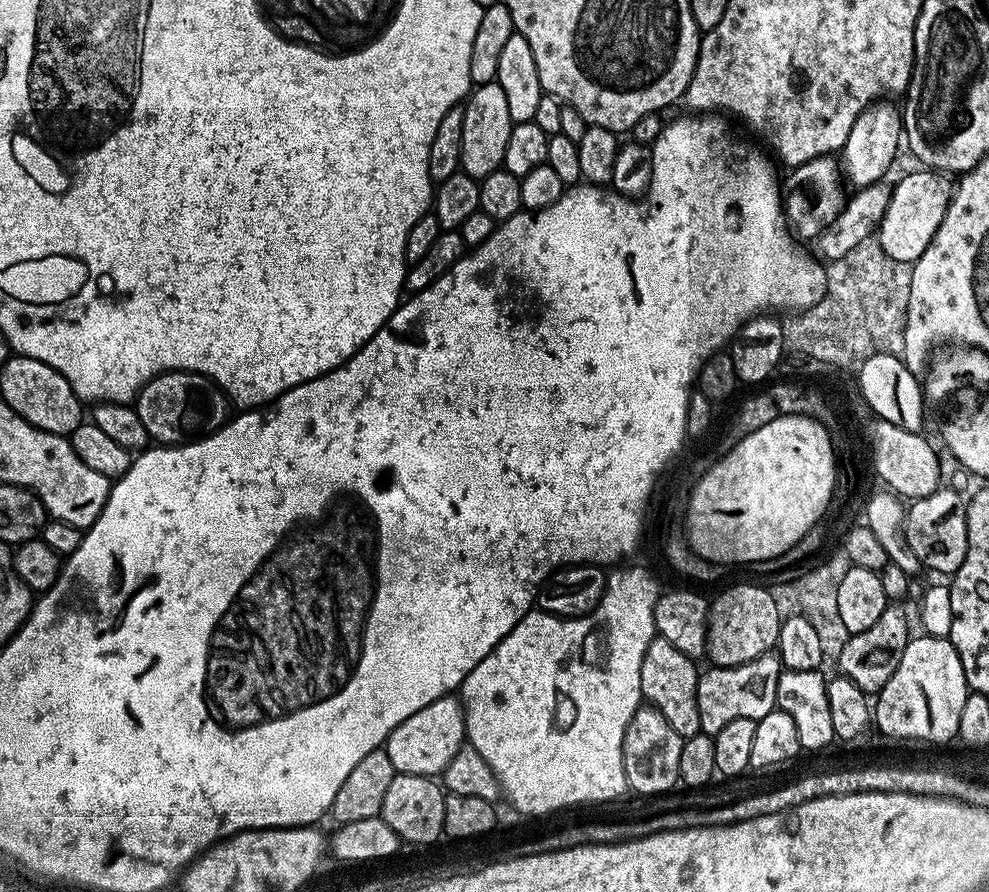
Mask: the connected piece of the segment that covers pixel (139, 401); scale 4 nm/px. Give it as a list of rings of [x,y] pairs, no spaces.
[[[198,371],[163,372],[141,390],[134,401],[138,418],[146,426],[149,437],[157,445],[186,444],[217,432],[230,419],[230,401],[215,380],[209,380]]]

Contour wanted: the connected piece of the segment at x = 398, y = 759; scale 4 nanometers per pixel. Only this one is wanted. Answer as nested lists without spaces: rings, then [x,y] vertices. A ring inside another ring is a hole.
[[[449,694],[430,702],[430,706],[422,706],[418,714],[410,714],[402,726],[388,735],[388,743],[383,749],[397,773],[436,778],[450,766],[454,754],[458,754],[465,744],[464,706],[455,695]]]

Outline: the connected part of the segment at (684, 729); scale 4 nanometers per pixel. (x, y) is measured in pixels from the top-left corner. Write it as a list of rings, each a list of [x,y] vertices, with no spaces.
[[[657,635],[656,639],[650,642],[650,646],[646,646],[646,654],[642,658],[641,697],[651,707],[659,710],[662,718],[666,718],[666,722],[670,722],[670,730],[685,738],[701,735],[698,722],[699,681],[697,661],[682,654],[682,650],[674,650],[674,646],[666,642],[666,638]]]

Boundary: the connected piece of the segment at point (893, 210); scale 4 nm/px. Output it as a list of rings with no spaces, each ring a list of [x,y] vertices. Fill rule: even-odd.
[[[919,170],[908,172],[892,188],[890,206],[886,206],[886,214],[878,229],[878,239],[882,250],[890,257],[901,262],[915,264],[916,260],[930,246],[930,238],[938,234],[938,226],[942,226],[942,218],[946,218],[946,210],[952,201],[954,184],[945,173],[935,170]]]

